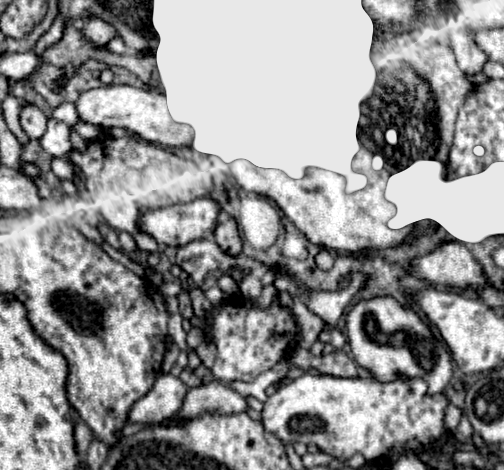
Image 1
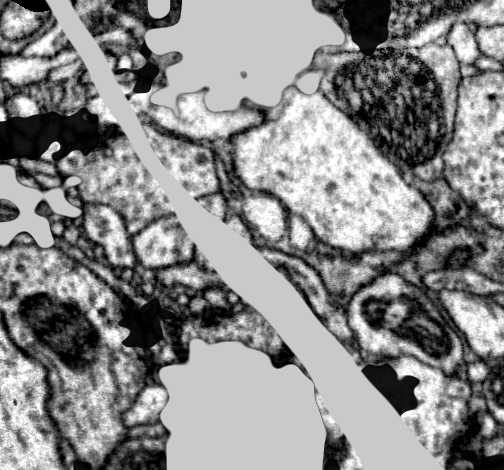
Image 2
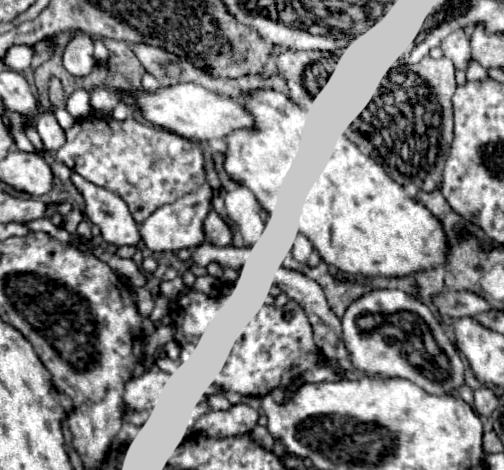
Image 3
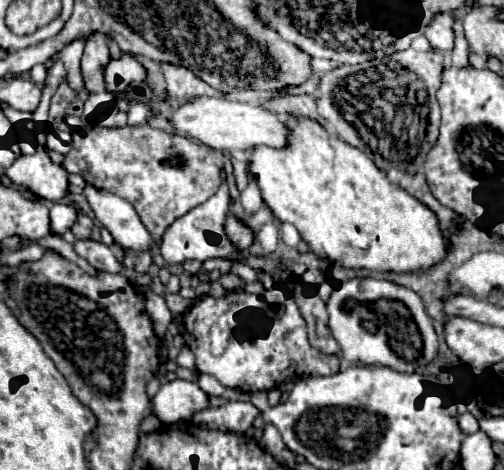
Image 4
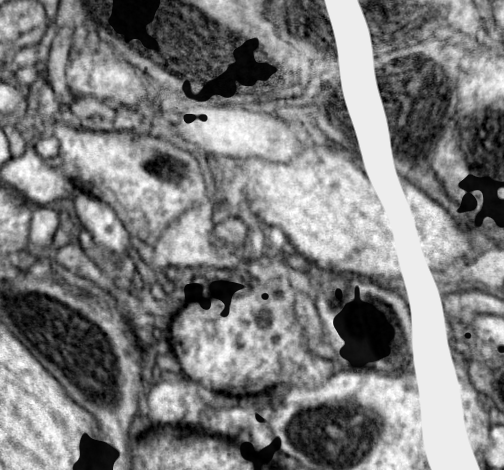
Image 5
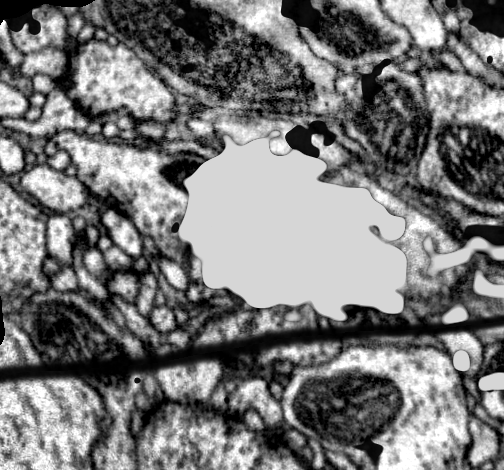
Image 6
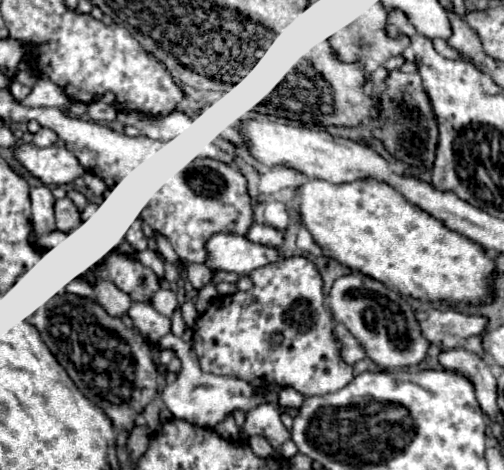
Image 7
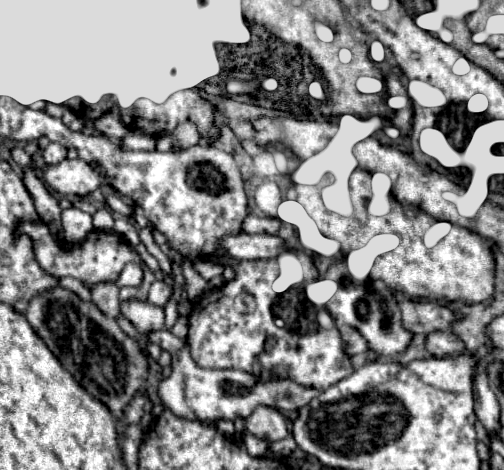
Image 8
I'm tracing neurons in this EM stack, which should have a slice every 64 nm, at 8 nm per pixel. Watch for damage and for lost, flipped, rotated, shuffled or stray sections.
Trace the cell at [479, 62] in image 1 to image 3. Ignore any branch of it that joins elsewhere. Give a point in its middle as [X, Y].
[456, 47]

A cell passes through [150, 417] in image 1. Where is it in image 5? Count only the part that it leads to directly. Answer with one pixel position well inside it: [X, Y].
[175, 402]

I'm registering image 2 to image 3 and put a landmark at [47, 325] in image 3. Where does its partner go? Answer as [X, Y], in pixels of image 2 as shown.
[58, 347]

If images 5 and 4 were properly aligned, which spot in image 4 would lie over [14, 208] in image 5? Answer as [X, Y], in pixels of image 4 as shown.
[28, 203]

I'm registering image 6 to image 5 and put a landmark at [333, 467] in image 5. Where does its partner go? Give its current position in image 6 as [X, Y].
[341, 443]

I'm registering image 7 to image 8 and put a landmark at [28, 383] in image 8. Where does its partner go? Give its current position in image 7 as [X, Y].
[32, 387]

